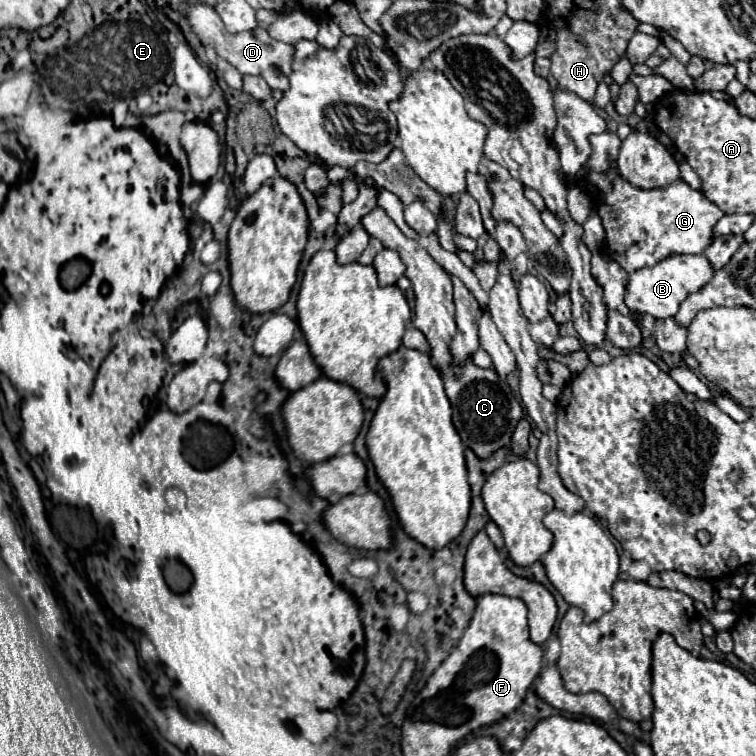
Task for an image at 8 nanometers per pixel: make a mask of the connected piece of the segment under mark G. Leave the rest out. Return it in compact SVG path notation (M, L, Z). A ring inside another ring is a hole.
M622 176L612 182L610 194L600 194L598 214L606 230L606 246L612 260L626 272L636 272L672 254L700 254L712 242L712 224L724 216L702 192L692 190L684 180L668 188L640 190L630 186Z

